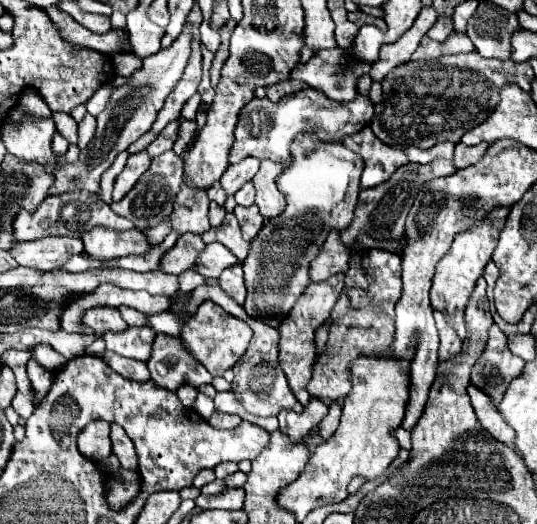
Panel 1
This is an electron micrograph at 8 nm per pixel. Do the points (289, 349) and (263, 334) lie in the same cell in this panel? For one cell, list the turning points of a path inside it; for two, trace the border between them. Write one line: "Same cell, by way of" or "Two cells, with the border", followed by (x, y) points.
Two cells, with the border (278, 329), (280, 335), (278, 346), (280, 366), (284, 371), (294, 396), (306, 408)

